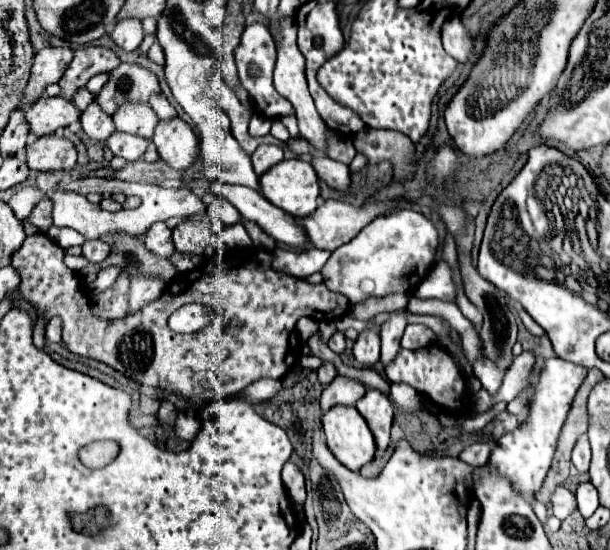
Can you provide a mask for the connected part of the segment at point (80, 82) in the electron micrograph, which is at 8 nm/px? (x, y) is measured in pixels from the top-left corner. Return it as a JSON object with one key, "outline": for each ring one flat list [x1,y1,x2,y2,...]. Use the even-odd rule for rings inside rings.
{"outline":[[96,46,78,48,74,52,72,64,68,66,68,70,64,72,62,80,58,82,58,86,62,88,62,96,66,100,72,100,76,96,76,92,80,88,84,88,86,82,92,76,112,72,118,64,120,64,120,60,108,48,96,48]]}

